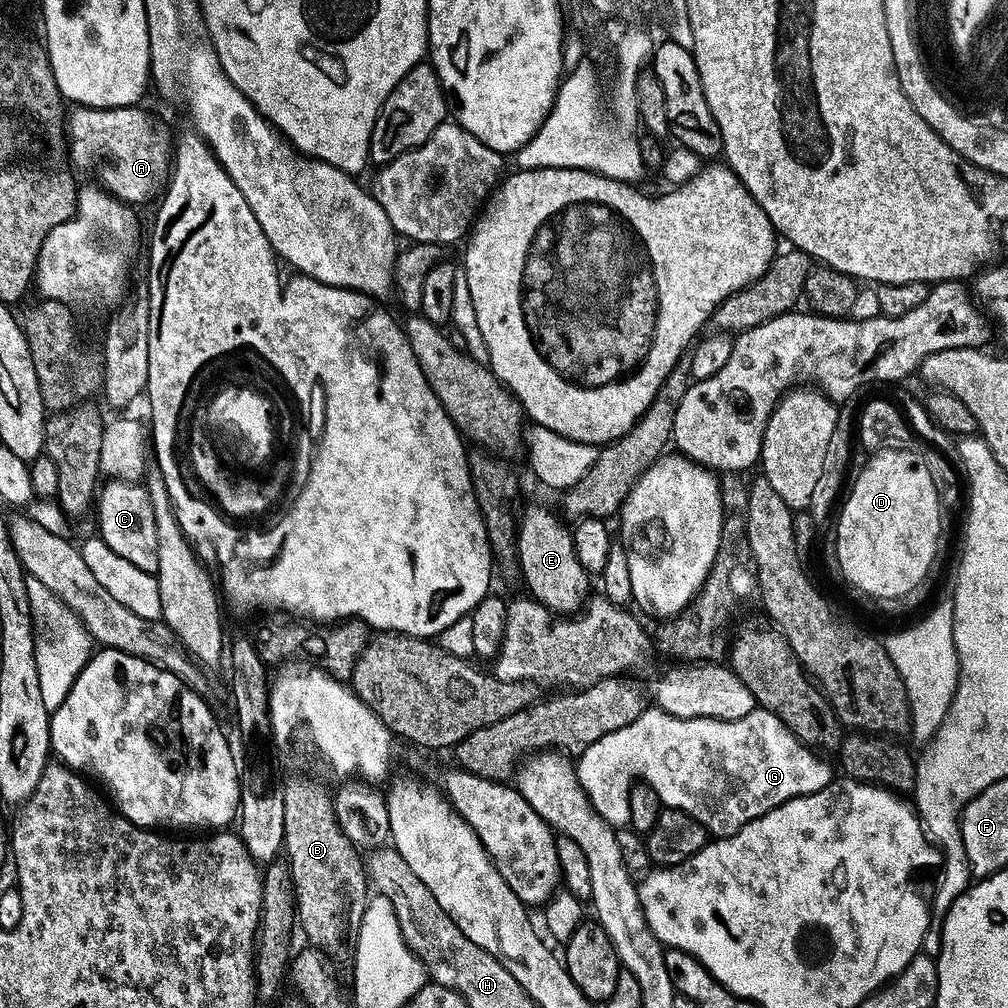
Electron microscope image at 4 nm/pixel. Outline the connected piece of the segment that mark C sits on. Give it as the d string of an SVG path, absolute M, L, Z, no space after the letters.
M112 482L109 484L109 488L105 490L104 494L101 493L98 500L98 508L100 504L99 539L104 540L106 546L110 546L110 550L114 554L118 554L118 558L126 558L126 562L138 566L138 570L156 576L158 573L158 534L156 533L156 525L152 514L152 499L147 487L140 482Z

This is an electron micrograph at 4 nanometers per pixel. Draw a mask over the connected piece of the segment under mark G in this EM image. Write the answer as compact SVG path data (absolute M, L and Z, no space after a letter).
M646 710L637 720L630 722L630 726L626 726L614 734L606 734L606 738L602 738L602 742L594 742L594 746L587 748L579 757L580 764L578 760L576 776L580 780L581 790L586 793L588 801L592 803L593 810L614 830L629 827L630 794L637 781L642 778L643 783L652 788L654 794L658 794L660 803L664 808L673 808L682 814L686 814L691 820L697 820L713 837L723 838L738 834L738 830L742 830L750 822L770 814L770 810L774 810L786 802L797 800L800 796L809 796L815 792L821 792L826 787L826 780L820 777L820 762L815 756L817 755L813 752L813 749L807 748L801 740L797 739L773 712L758 710L738 722L722 722L721 720L683 720L682 718L674 718L659 710Z

